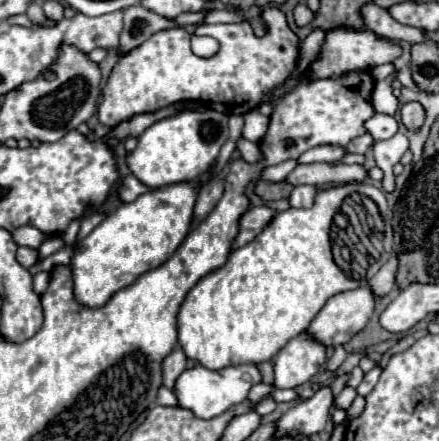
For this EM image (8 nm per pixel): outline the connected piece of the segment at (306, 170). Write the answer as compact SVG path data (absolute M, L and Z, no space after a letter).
M297 164L287 176L287 184L311 184L311 186L323 186L323 184L347 184L347 182L361 182L367 178L367 172L359 164Z

